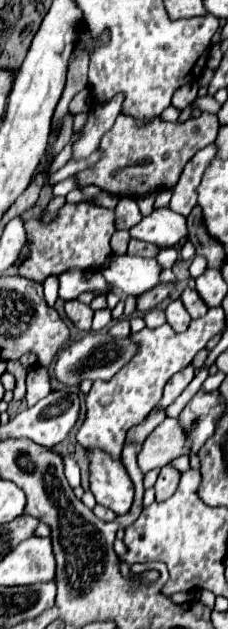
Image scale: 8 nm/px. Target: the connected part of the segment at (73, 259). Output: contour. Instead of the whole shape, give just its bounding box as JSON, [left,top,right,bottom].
[18,203,116,283]

